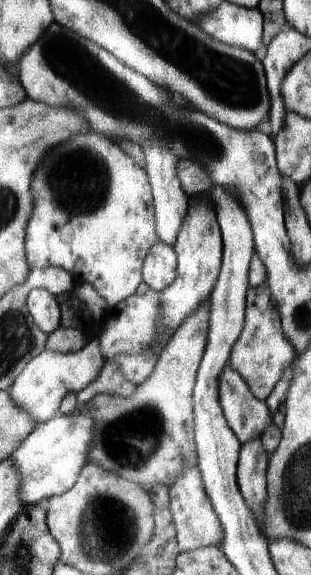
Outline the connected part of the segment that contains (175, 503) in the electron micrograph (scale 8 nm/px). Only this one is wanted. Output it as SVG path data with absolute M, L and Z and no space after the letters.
M189 466L169 488L170 504L168 508L175 521L181 551L190 552L205 546L221 546L224 530L219 521L215 520L214 509L208 494L205 493L204 483L198 468Z

